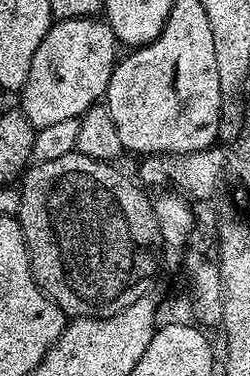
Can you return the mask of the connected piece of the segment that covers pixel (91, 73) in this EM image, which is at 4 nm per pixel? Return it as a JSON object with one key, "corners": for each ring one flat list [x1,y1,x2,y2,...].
{"corners":[[92,16,68,18,67,20,55,19,50,25,48,34,44,34,44,42,32,54,32,66,28,66,28,78,20,90,22,104,20,111,28,118,28,122,35,130,46,126,55,125,56,122,77,120,89,108,95,107,105,97,106,87,114,73,116,63,116,41,114,31,110,29,105,19]]}

